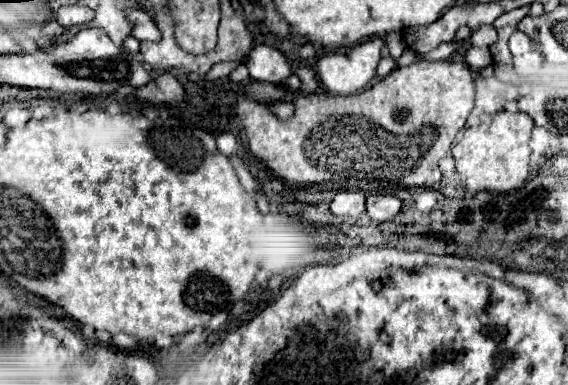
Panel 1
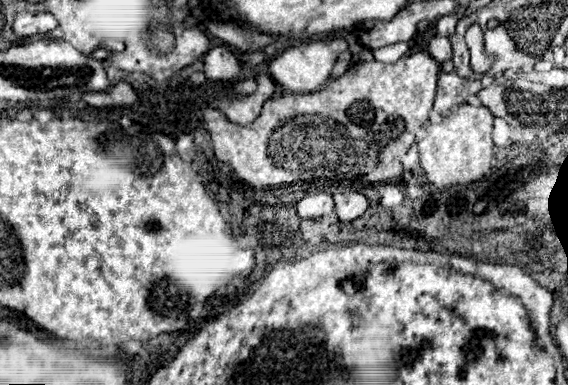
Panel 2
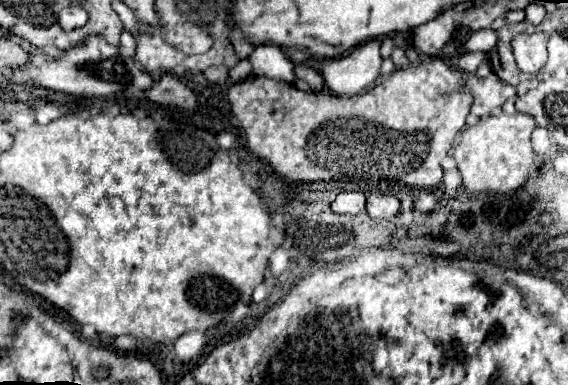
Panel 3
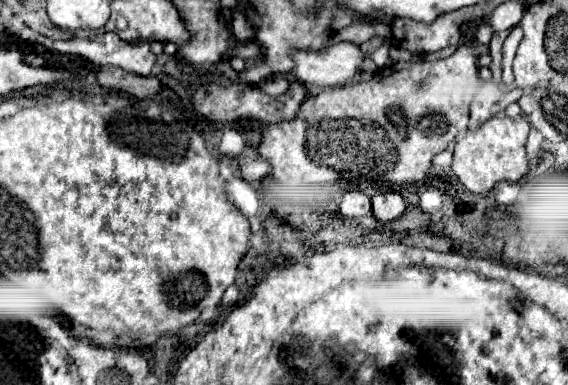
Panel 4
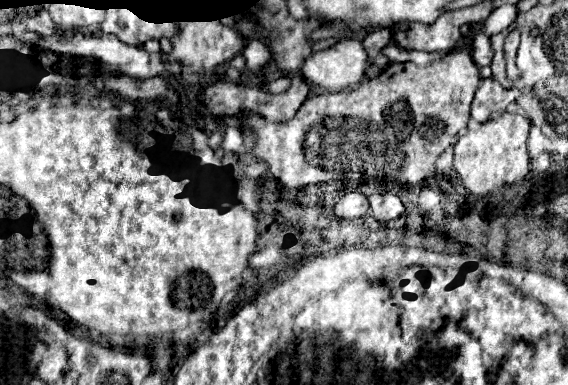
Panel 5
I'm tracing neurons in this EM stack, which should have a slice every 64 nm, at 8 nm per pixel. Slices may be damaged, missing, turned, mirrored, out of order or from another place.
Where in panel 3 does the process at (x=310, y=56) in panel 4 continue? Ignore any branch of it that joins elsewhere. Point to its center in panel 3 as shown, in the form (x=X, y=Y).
(x=349, y=76)

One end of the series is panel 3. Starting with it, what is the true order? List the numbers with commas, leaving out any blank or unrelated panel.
3, 1, 2, 5, 4

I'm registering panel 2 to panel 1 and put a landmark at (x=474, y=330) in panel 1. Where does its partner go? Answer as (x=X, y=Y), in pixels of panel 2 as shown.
(x=445, y=324)

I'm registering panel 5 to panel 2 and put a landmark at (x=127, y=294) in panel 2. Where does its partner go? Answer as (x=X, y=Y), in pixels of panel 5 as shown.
(x=158, y=287)

